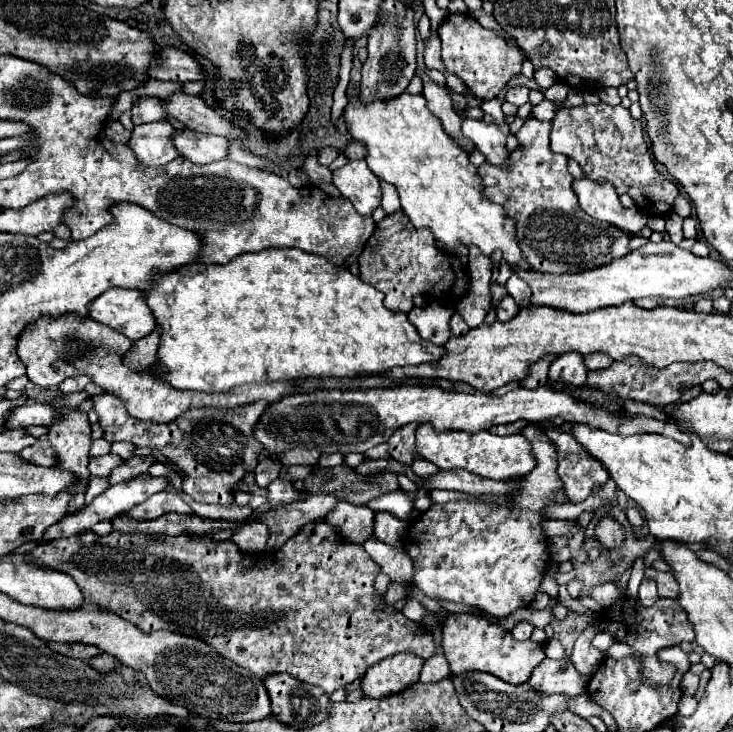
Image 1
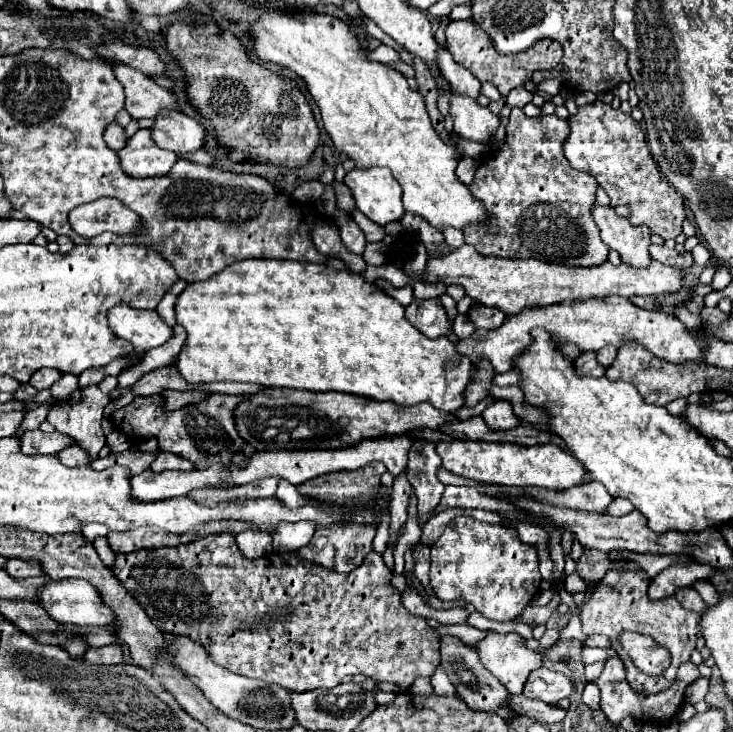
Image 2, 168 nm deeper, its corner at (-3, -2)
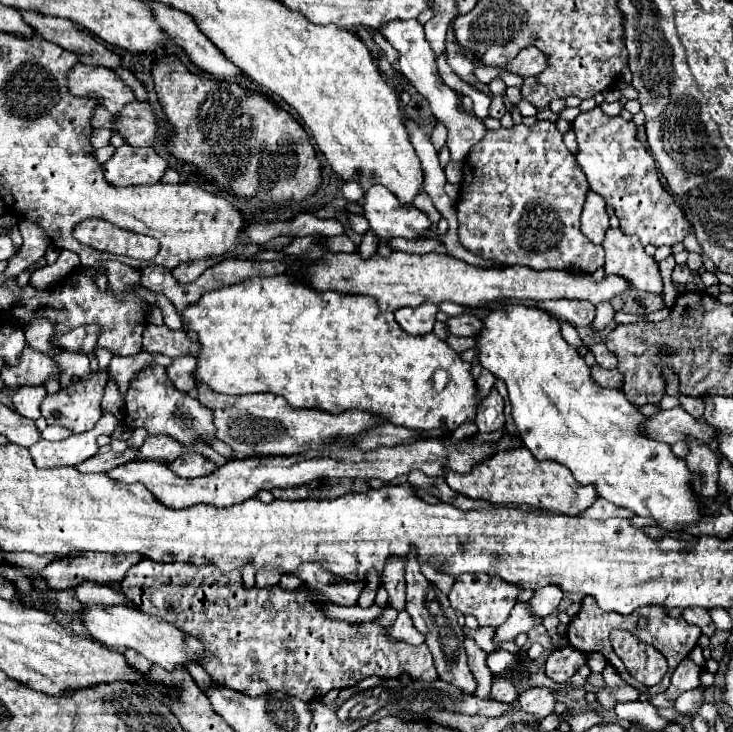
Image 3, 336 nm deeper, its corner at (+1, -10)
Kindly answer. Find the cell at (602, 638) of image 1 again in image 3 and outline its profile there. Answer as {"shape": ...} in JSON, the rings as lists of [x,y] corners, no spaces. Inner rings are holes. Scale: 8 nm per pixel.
{"shape":[[[590,652],[588,656],[588,666],[590,666],[590,670],[594,672],[594,674],[600,674],[604,668],[606,668],[606,658],[600,654],[600,652]]]}

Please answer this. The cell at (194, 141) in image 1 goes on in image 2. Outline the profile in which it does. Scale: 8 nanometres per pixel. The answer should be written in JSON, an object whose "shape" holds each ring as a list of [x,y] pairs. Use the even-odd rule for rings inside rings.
{"shape":[[[164,110],[158,114],[150,132],[160,148],[172,150],[178,156],[200,150],[206,136],[206,130],[194,118],[188,118],[176,110]]]}

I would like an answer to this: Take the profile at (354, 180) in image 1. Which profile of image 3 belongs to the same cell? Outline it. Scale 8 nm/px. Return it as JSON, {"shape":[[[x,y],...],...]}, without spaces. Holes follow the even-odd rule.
{"shape":[[[374,184],[364,192],[362,210],[378,238],[424,238],[430,228],[430,220],[422,210],[400,206],[398,198],[382,184]]]}

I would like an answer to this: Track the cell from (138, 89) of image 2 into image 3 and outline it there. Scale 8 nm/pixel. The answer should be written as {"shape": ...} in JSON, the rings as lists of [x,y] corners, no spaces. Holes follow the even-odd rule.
{"shape":[[[74,66],[74,72],[70,72],[68,78],[68,86],[74,96],[90,94],[98,98],[102,106],[114,116],[118,116],[126,104],[136,100],[132,88],[114,70],[104,66]]]}

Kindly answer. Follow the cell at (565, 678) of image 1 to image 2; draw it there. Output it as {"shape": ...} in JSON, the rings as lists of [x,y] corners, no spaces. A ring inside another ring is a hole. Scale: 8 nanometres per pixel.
{"shape":[[[546,668],[534,670],[524,686],[524,696],[542,700],[546,704],[560,702],[562,698],[568,698],[572,694],[572,682],[562,672],[552,672]]]}

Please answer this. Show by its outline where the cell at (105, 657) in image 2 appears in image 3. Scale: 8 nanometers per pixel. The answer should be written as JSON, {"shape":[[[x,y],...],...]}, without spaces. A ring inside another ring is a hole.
{"shape":[[[128,649],[123,653],[127,663],[136,670],[146,673],[150,670],[150,662],[146,658],[132,649]]]}

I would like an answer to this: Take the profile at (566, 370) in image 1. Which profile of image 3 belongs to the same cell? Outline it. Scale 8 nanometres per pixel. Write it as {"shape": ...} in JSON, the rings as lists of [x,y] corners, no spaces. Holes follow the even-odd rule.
{"shape":[[[592,366],[592,378],[604,388],[620,388],[622,386],[622,374],[618,370],[604,370],[602,366]]]}

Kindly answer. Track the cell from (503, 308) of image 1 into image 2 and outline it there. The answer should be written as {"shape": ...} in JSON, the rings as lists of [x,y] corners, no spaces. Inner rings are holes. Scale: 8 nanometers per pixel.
{"shape":[[[472,302],[468,310],[468,318],[476,328],[498,328],[506,320],[506,314],[498,312],[498,308],[486,308],[482,304]]]}

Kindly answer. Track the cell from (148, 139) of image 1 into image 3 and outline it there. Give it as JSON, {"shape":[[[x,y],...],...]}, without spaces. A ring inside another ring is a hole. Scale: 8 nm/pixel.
{"shape":[[[124,144],[104,164],[104,176],[114,186],[156,184],[164,176],[168,162],[154,148],[134,148]]]}

